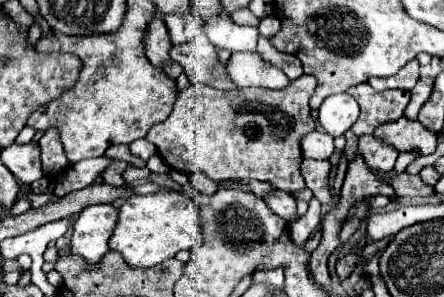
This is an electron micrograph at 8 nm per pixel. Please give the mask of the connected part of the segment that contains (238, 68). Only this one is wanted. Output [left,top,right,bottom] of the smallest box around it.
[226,51,290,89]

